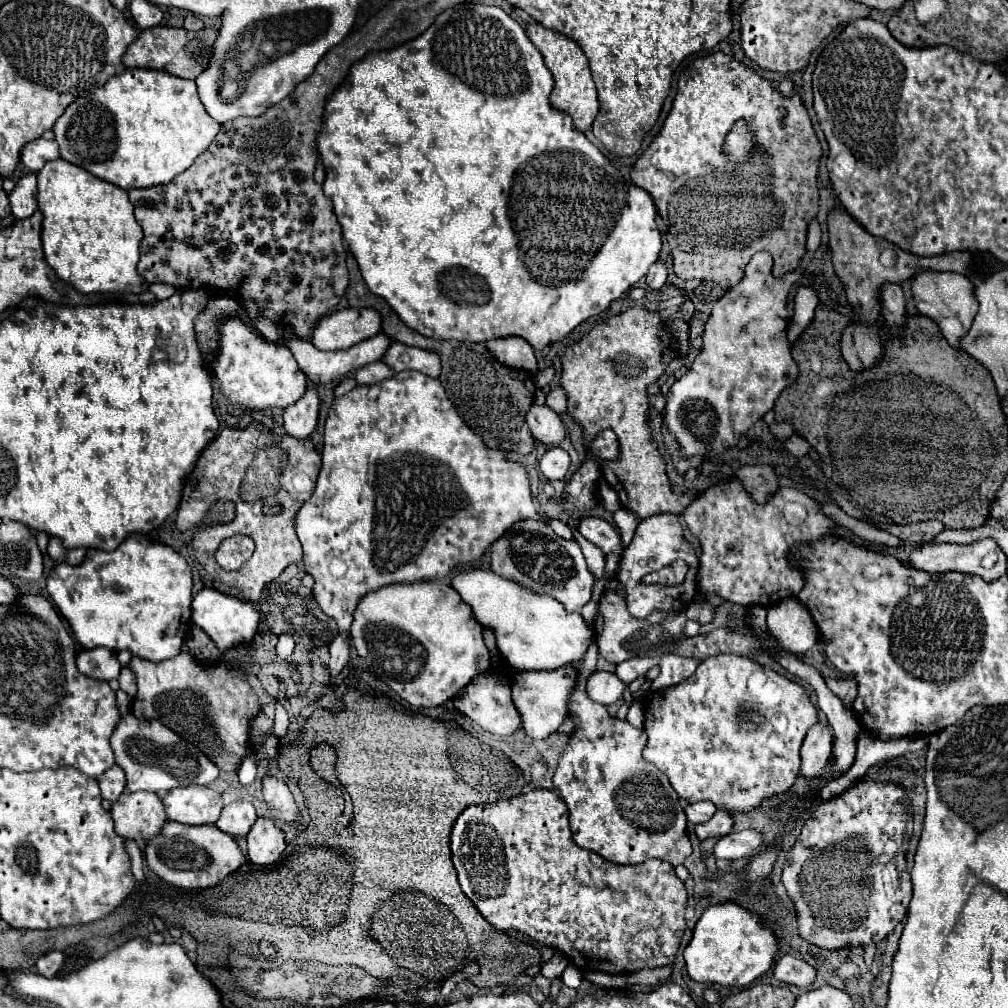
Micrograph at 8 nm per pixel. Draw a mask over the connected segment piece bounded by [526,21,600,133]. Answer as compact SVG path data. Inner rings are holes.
M536 21L526 23L526 35L538 47L538 51L544 57L546 67L554 75L556 85L554 85L554 91L550 95L552 107L570 113L572 119L574 119L574 127L578 131L582 131L582 133L588 131L592 127L592 123L598 115L598 107L600 107L598 99L596 99L596 87L594 87L594 81L592 81L592 73L590 73L590 67L588 67L588 57L570 37L560 35L558 31L550 31Z

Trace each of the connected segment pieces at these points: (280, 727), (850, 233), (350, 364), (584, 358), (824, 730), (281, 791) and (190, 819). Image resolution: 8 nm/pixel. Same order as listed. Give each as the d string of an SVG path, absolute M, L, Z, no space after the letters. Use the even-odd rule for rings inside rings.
M277 701L273 729L274 729L274 734L279 738L283 738L286 736L289 725L288 714L286 711L282 710L285 710L285 708L279 701Z
M836 207L830 211L828 217L828 233L830 233L830 249L832 249L832 263L838 279L846 287L848 303L854 311L852 323L842 333L842 357L854 371L872 369L878 365L876 361L882 359L882 337L878 337L878 329L882 329L882 307L880 307L880 287L886 283L902 285L906 279L912 279L922 269L926 271L940 271L940 273L970 273L970 253L968 251L952 251L946 255L920 259L914 257L896 245L876 239L874 235L866 233L858 221L854 221L844 209Z
M378 333L376 337L366 339L366 341L354 345L350 349L344 349L344 351L320 351L320 349L314 349L312 343L302 341L302 339L282 339L282 343L292 351L294 359L298 361L298 367L302 367L302 373L314 385L326 385L326 383L332 383L334 379L342 379L346 375L352 375L356 369L360 369L366 363L380 361L380 357L386 353L386 349L390 347L392 341L384 333Z
M634 305L628 311L614 315L602 325L594 327L580 343L570 345L566 355L562 357L560 383L568 393L568 413L584 427L584 443L590 443L590 439L602 429L612 429L618 435L622 453L616 461L602 461L602 471L606 483L618 493L622 507L632 511L638 519L646 519L658 513L680 515L696 499L696 495L690 491L674 493L670 479L666 475L666 461L656 443L652 441L652 429L648 423L650 417L648 387L662 377L668 363L676 357L678 357L678 341L668 331L658 311L648 311L642 305Z
M816 723L808 729L802 743L802 775L808 779L820 779L830 769L832 759L832 733L828 725Z
M264 775L262 777L262 791L264 791L264 801L270 807L270 813L276 819L282 819L282 821L294 823L294 825L302 823L302 811L298 811L298 805L292 799L292 793L284 781Z
M198 785L170 789L162 799L162 803L168 819L184 825L216 823L224 807L220 793Z

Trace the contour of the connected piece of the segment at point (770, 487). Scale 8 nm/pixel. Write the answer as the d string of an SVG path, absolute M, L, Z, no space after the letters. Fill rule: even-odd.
M744 465L736 469L732 477L740 481L746 493L758 503L764 503L766 495L778 489L778 477L770 465Z

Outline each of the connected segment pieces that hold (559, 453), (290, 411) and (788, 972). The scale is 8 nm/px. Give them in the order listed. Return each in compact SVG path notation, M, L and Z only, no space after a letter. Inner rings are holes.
M552 447L540 457L540 471L548 481L562 481L568 473L568 465L568 453L560 447Z
M308 389L298 403L290 405L284 411L286 435L302 441L308 439L318 425L318 409L320 409L318 393L316 389Z
M782 955L776 963L778 963L778 965L774 965L774 977L776 979L780 979L784 983L794 983L798 987L812 985L816 971L806 961L792 959L792 955ZM780 963L786 963L786 965L780 965Z

